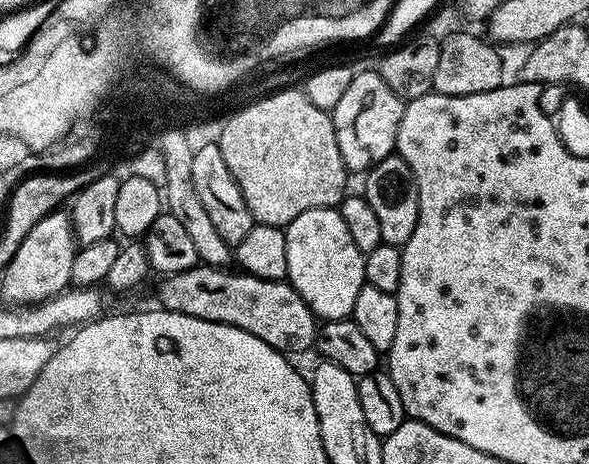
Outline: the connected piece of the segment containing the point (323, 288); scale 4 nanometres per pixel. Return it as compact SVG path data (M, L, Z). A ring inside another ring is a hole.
M316 207L299 213L295 221L284 228L289 262L288 282L303 297L318 320L348 319L355 309L359 289L365 282L365 255L355 245L347 221L343 221L337 207Z

